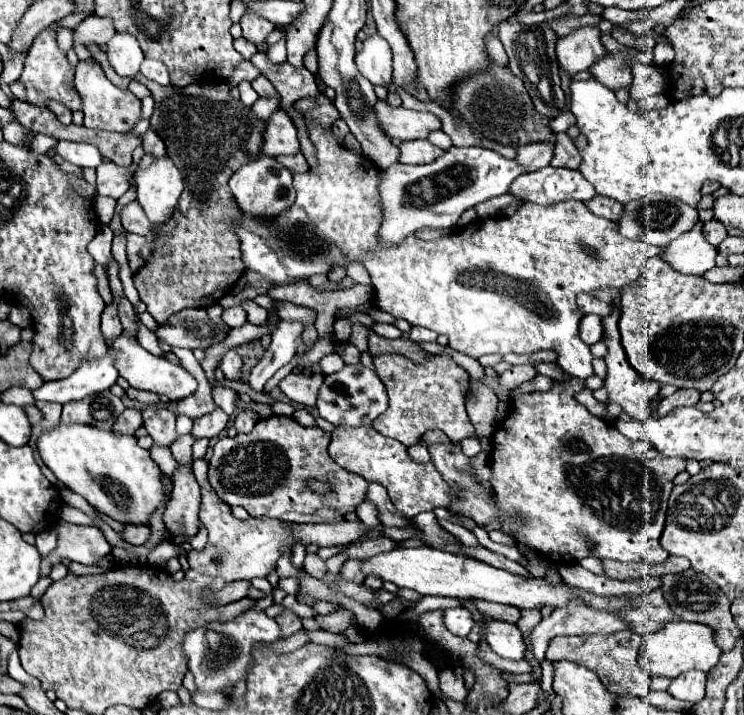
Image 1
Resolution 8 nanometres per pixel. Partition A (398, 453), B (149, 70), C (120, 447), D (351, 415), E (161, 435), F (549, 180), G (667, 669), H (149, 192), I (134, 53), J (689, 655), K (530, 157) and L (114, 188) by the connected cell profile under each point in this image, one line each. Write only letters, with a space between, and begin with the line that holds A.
A
B
C
D
E
F
G J
H
I
K
L

